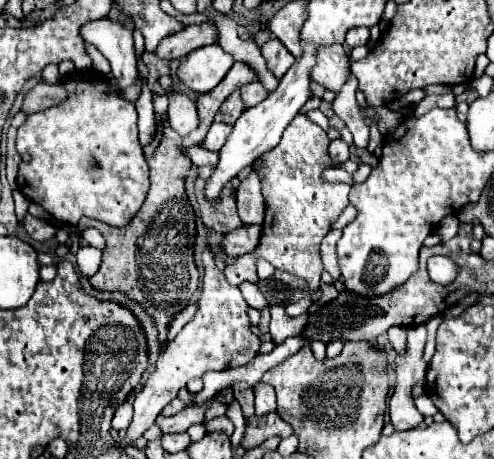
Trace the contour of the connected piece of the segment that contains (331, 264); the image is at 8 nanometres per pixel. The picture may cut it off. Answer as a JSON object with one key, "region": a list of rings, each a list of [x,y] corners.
{"region":[[[333,229],[321,243],[321,257],[323,257],[323,265],[325,265],[325,271],[331,273],[333,277],[333,285],[341,292],[344,289],[344,285],[339,281],[341,277],[341,271],[339,271],[339,263],[337,263],[337,253],[335,253],[335,245],[341,237],[341,231],[339,229]]]}

